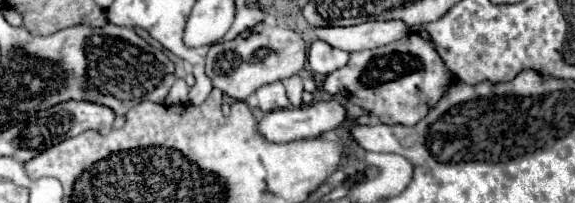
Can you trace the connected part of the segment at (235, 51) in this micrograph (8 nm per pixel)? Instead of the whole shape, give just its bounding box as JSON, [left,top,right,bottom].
[205,23,307,101]

